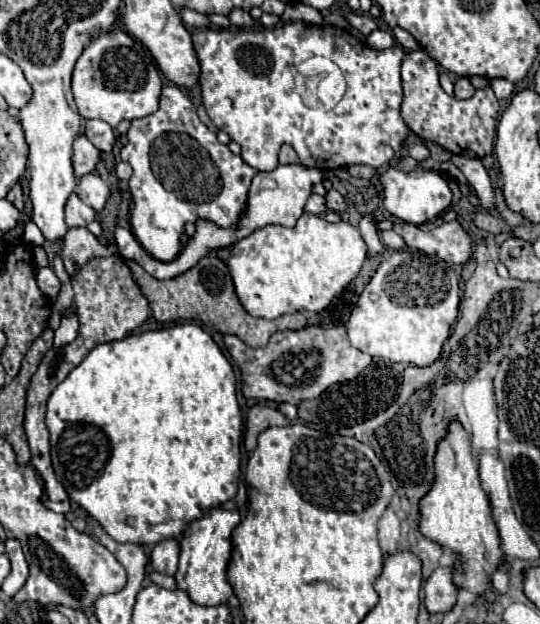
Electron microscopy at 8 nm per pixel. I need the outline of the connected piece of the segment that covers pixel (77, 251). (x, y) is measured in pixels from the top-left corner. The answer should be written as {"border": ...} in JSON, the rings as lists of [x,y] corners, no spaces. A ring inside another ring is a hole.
{"border":[[[70,228],[62,240],[62,260],[70,276],[74,276],[88,260],[94,257],[119,256],[116,245],[103,246],[86,228]]]}

